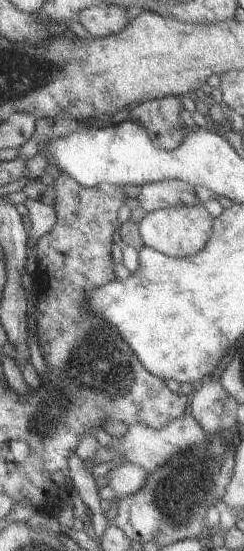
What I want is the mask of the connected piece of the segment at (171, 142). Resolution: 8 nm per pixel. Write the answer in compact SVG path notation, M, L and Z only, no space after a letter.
M167 96L139 103L128 113L128 119L145 127L157 147L171 151L181 145L185 135L180 116L183 109L180 97Z

